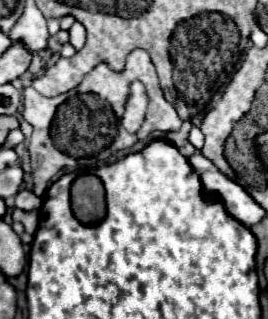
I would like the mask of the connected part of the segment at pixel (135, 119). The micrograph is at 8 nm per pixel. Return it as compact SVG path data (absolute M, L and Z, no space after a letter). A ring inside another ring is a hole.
M134 81L129 86L129 96L126 102L126 112L122 116L122 126L136 134L144 122L144 114L146 114L146 108L148 104L148 98L143 84L139 81Z

